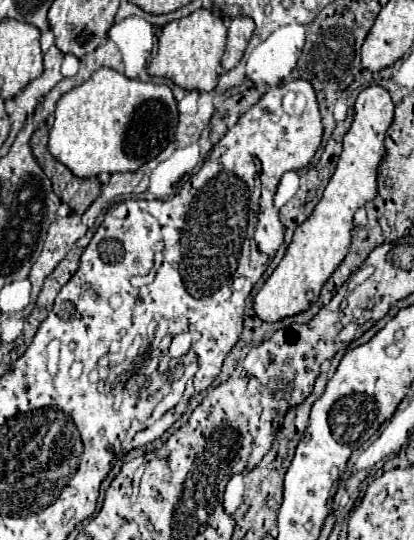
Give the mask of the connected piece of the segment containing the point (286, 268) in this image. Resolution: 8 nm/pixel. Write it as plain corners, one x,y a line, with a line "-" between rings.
366,87
354,105
354,121
344,135
344,147
332,179
328,181
322,199
314,207
312,215
300,223
294,231
294,239
286,249
284,259
274,273
264,281
254,297
254,311
262,321
274,323
284,317
292,317
306,311
320,295
322,285
336,271
342,259
348,255
352,217
356,209
376,197
378,163
384,155
384,133
394,119
394,103
384,87

